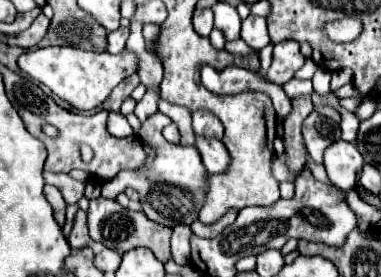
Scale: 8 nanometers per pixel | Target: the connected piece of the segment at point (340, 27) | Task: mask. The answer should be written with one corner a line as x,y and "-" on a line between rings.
344,18
326,24
326,34
334,42
352,42
362,32
362,24
356,18

